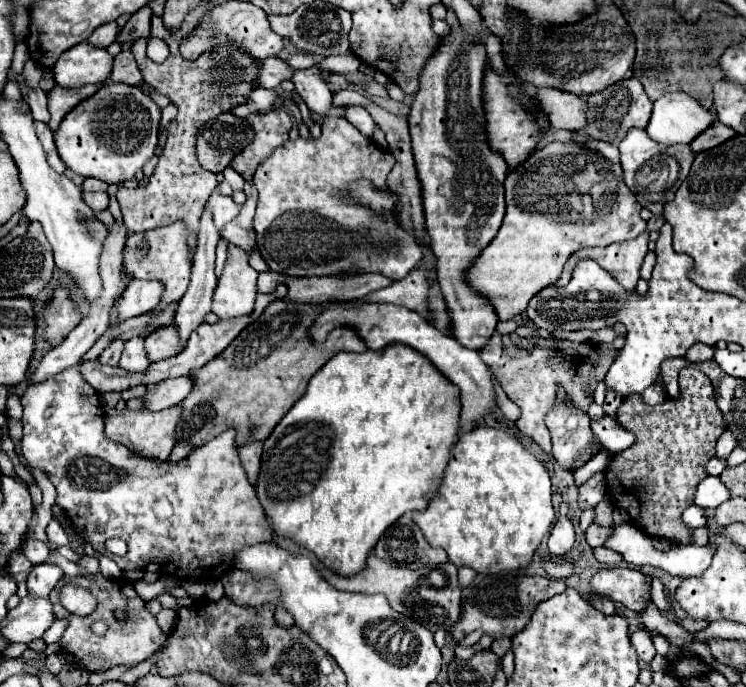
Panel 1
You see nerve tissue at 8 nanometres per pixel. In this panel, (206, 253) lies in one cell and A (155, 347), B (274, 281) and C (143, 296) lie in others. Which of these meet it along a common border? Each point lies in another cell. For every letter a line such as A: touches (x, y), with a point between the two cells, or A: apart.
A: touches (178, 333)
B: apart
C: apart

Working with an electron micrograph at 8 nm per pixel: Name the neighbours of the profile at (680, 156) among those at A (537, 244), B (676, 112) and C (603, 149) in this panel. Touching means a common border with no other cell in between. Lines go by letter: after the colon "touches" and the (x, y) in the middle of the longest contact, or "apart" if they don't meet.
A: touches (628, 187)
B: touches (660, 143)
C: touches (618, 153)

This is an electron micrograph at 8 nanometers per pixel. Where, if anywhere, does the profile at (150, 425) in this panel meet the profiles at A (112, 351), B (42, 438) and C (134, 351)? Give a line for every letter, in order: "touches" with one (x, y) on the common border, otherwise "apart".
A: apart
B: touches (124, 444)
C: apart

